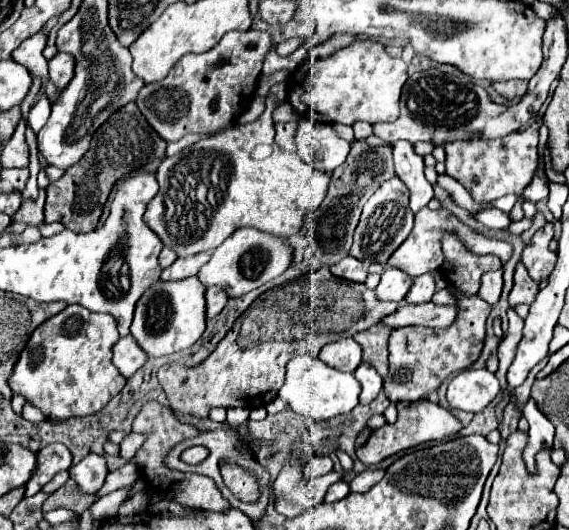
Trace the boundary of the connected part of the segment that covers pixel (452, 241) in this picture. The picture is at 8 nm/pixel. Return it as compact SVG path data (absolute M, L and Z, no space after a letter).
M453 232L443 234L441 244L443 244L445 262L441 266L441 274L451 286L455 286L465 296L477 295L481 274L501 268L501 260L493 254L485 254L485 256L473 254L455 236L457 234Z

